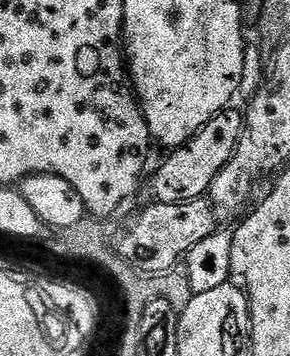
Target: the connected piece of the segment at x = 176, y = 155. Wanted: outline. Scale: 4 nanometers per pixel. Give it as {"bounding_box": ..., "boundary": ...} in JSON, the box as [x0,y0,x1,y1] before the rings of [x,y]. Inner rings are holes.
{"bounding_box":[153,109,245,203],"boundary":[[[226,109],[207,121],[182,147],[174,147],[153,175],[153,199],[158,203],[182,203],[208,196],[211,181],[219,177],[223,165],[231,161],[245,124],[240,110]]]}

